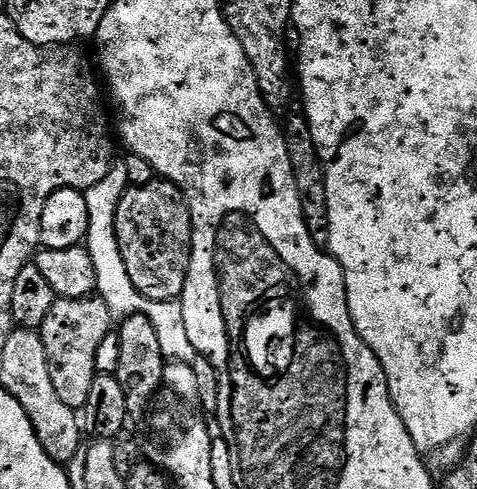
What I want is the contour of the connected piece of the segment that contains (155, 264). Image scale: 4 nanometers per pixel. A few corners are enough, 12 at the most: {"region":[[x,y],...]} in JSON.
{"region":[[167,179],[129,186],[118,259],[146,298],[179,300],[192,214]]}

